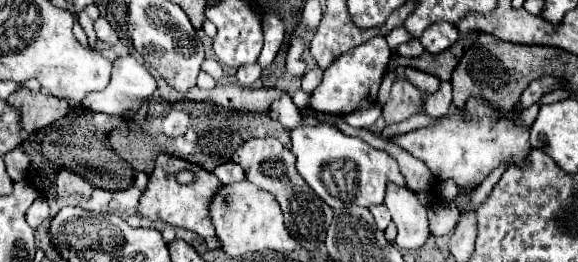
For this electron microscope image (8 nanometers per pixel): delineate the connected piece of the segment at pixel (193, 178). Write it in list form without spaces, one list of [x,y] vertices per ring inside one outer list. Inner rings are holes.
[[[168,153],[158,155],[156,159],[156,167],[154,171],[148,175],[148,185],[140,195],[140,203],[138,203],[138,213],[144,215],[150,221],[166,221],[170,225],[176,227],[184,227],[190,231],[196,231],[200,237],[212,237],[214,235],[214,225],[208,217],[208,203],[210,197],[218,191],[222,183],[214,177],[214,173],[204,171],[200,165],[194,165],[190,161],[172,157]],[[178,173],[190,173],[188,183],[180,181],[176,175]]]

